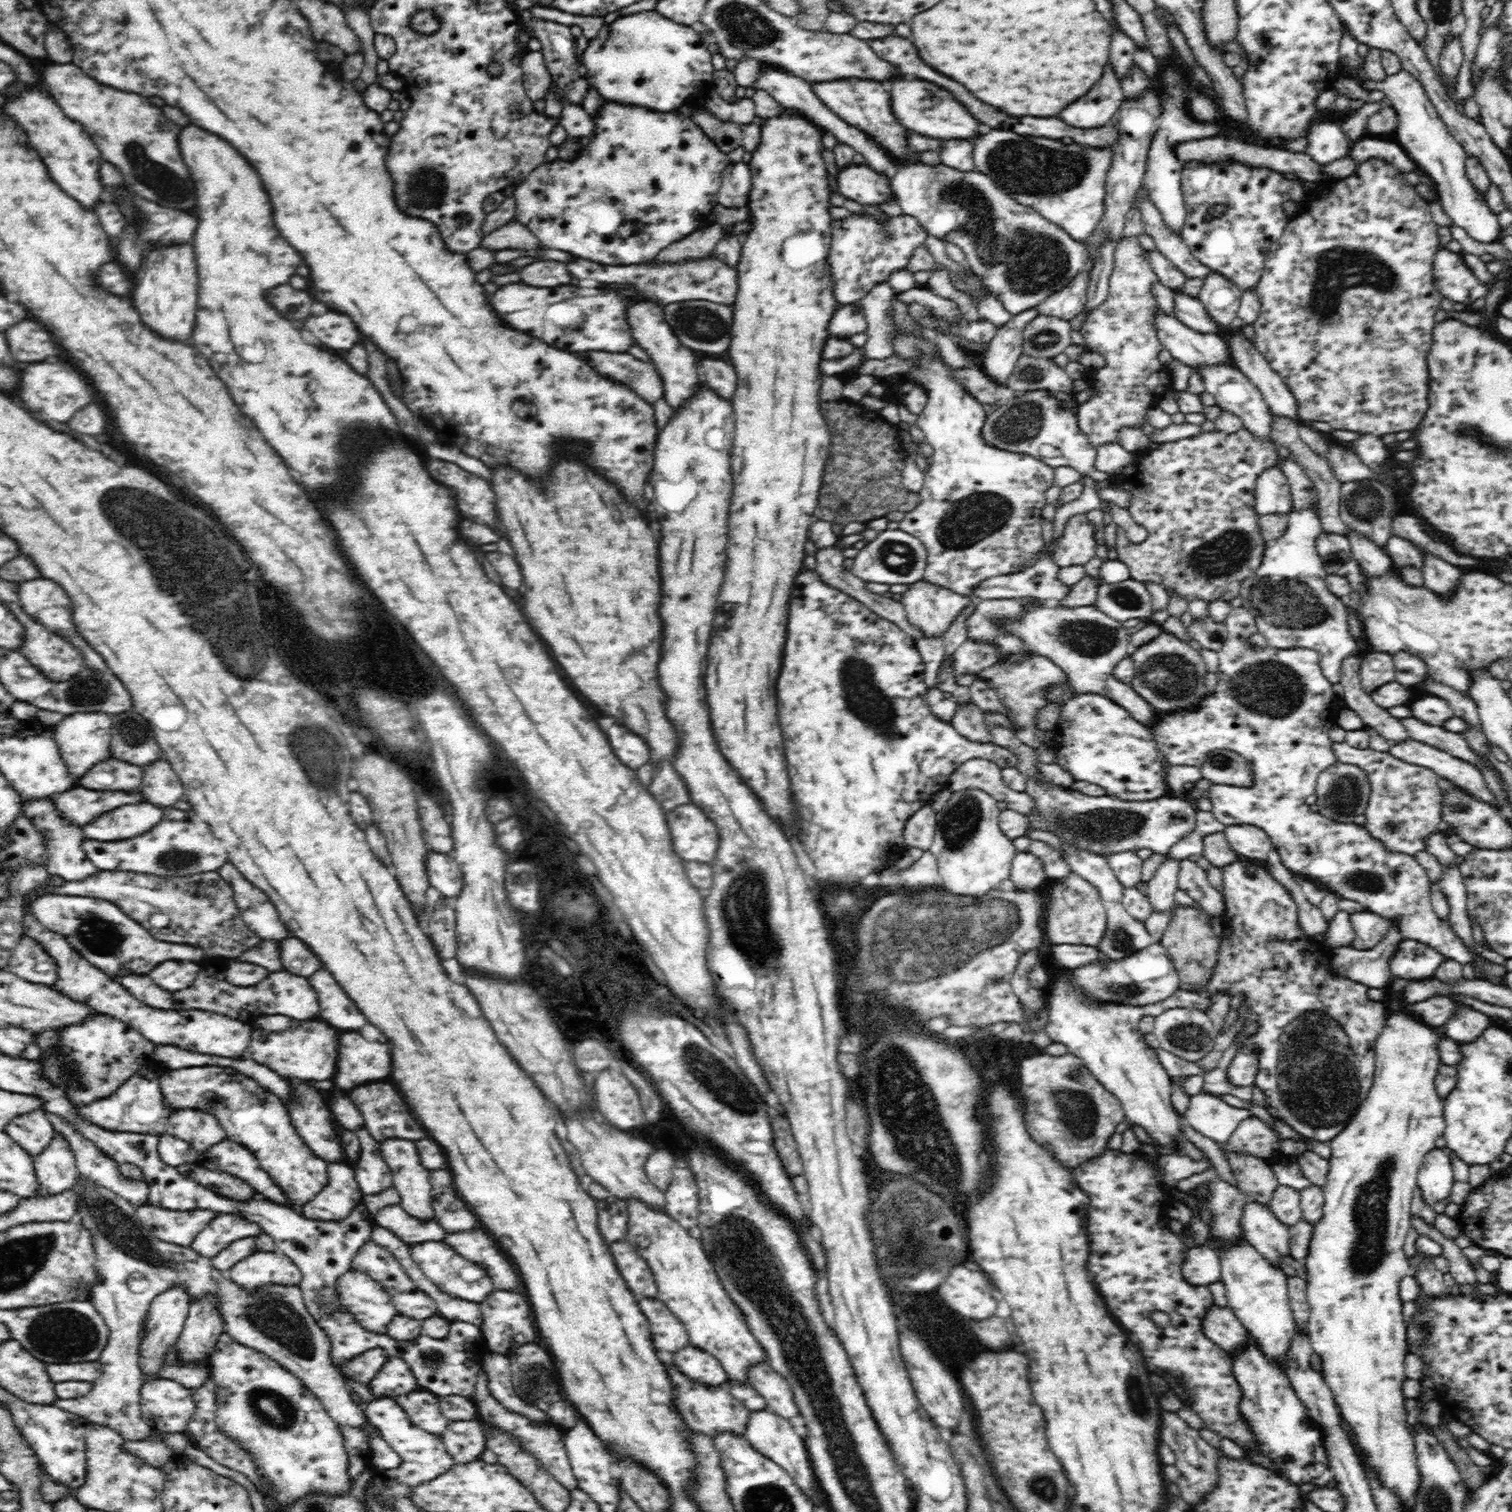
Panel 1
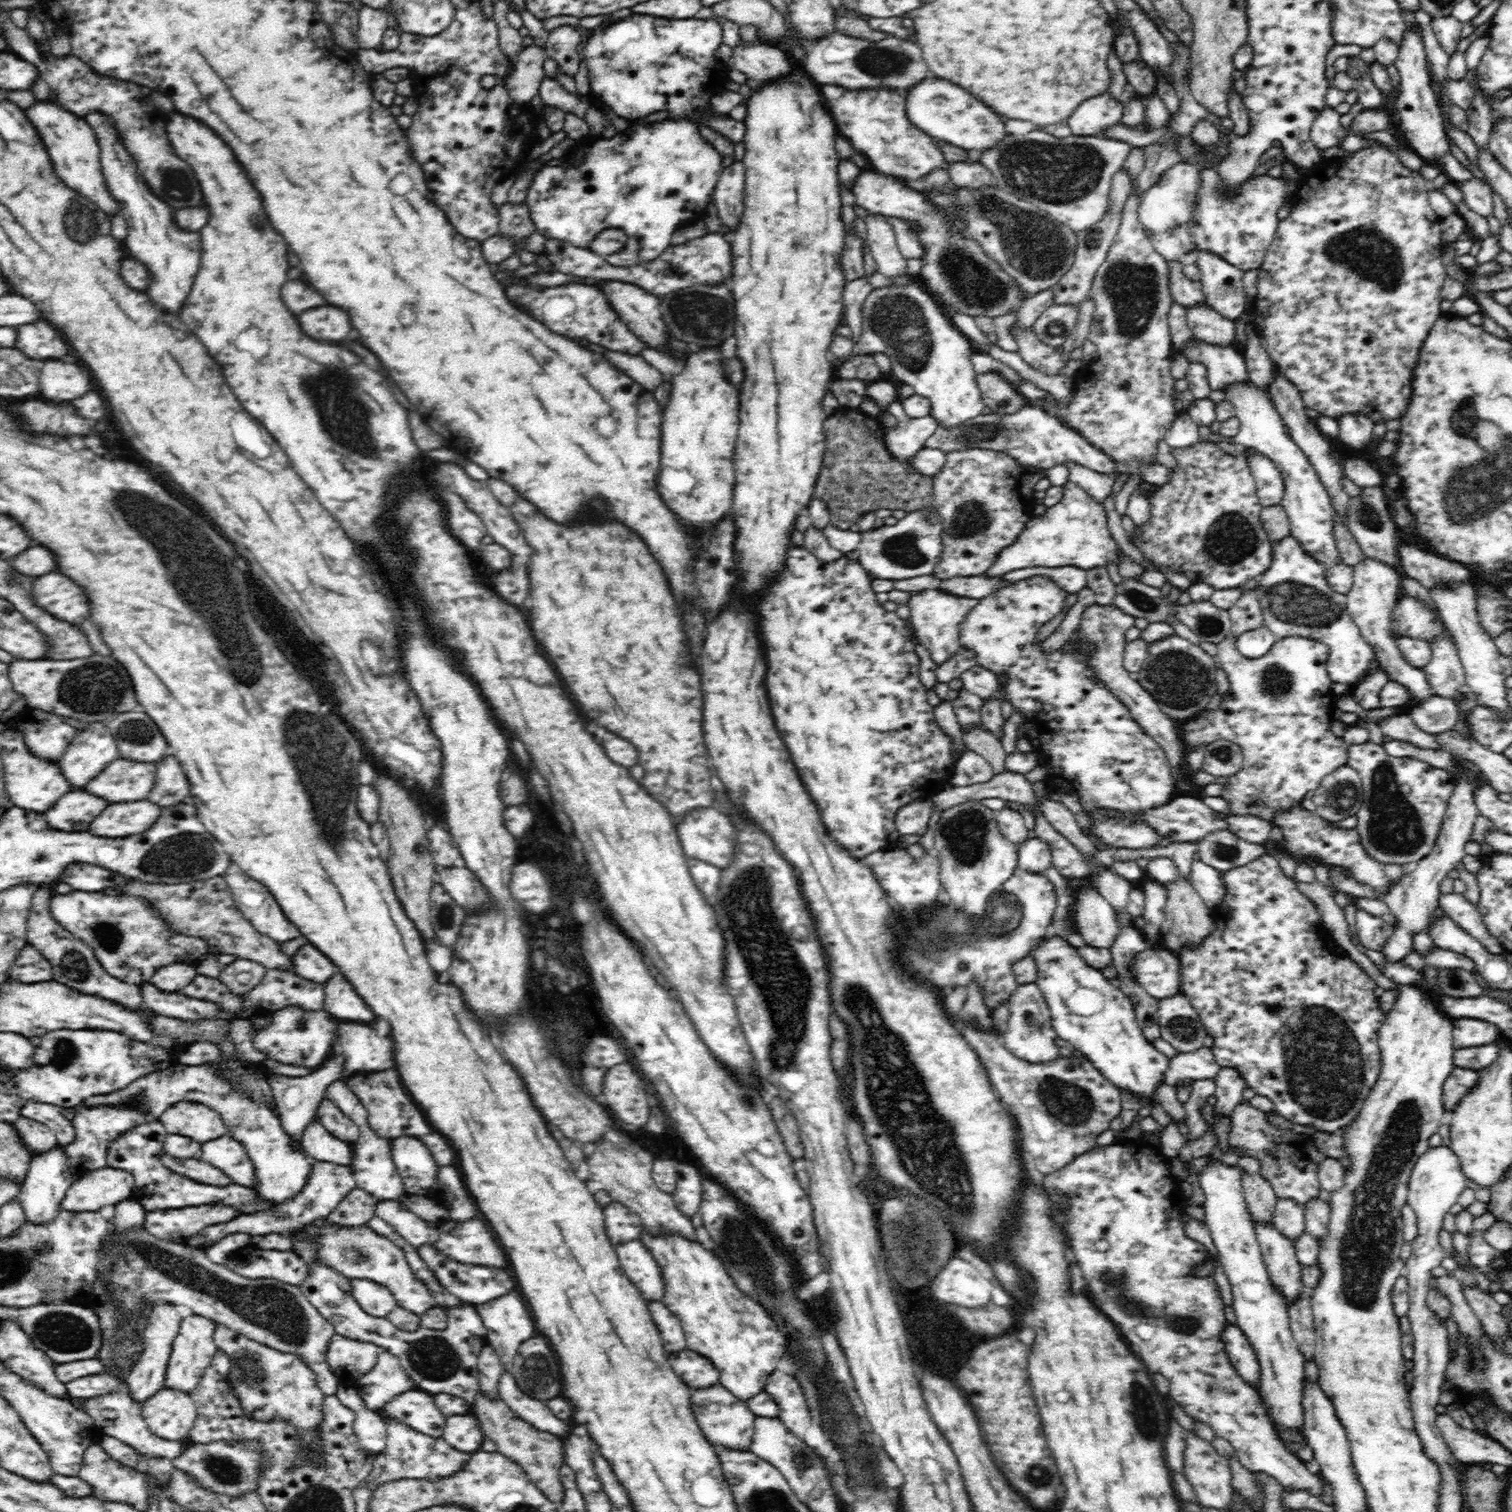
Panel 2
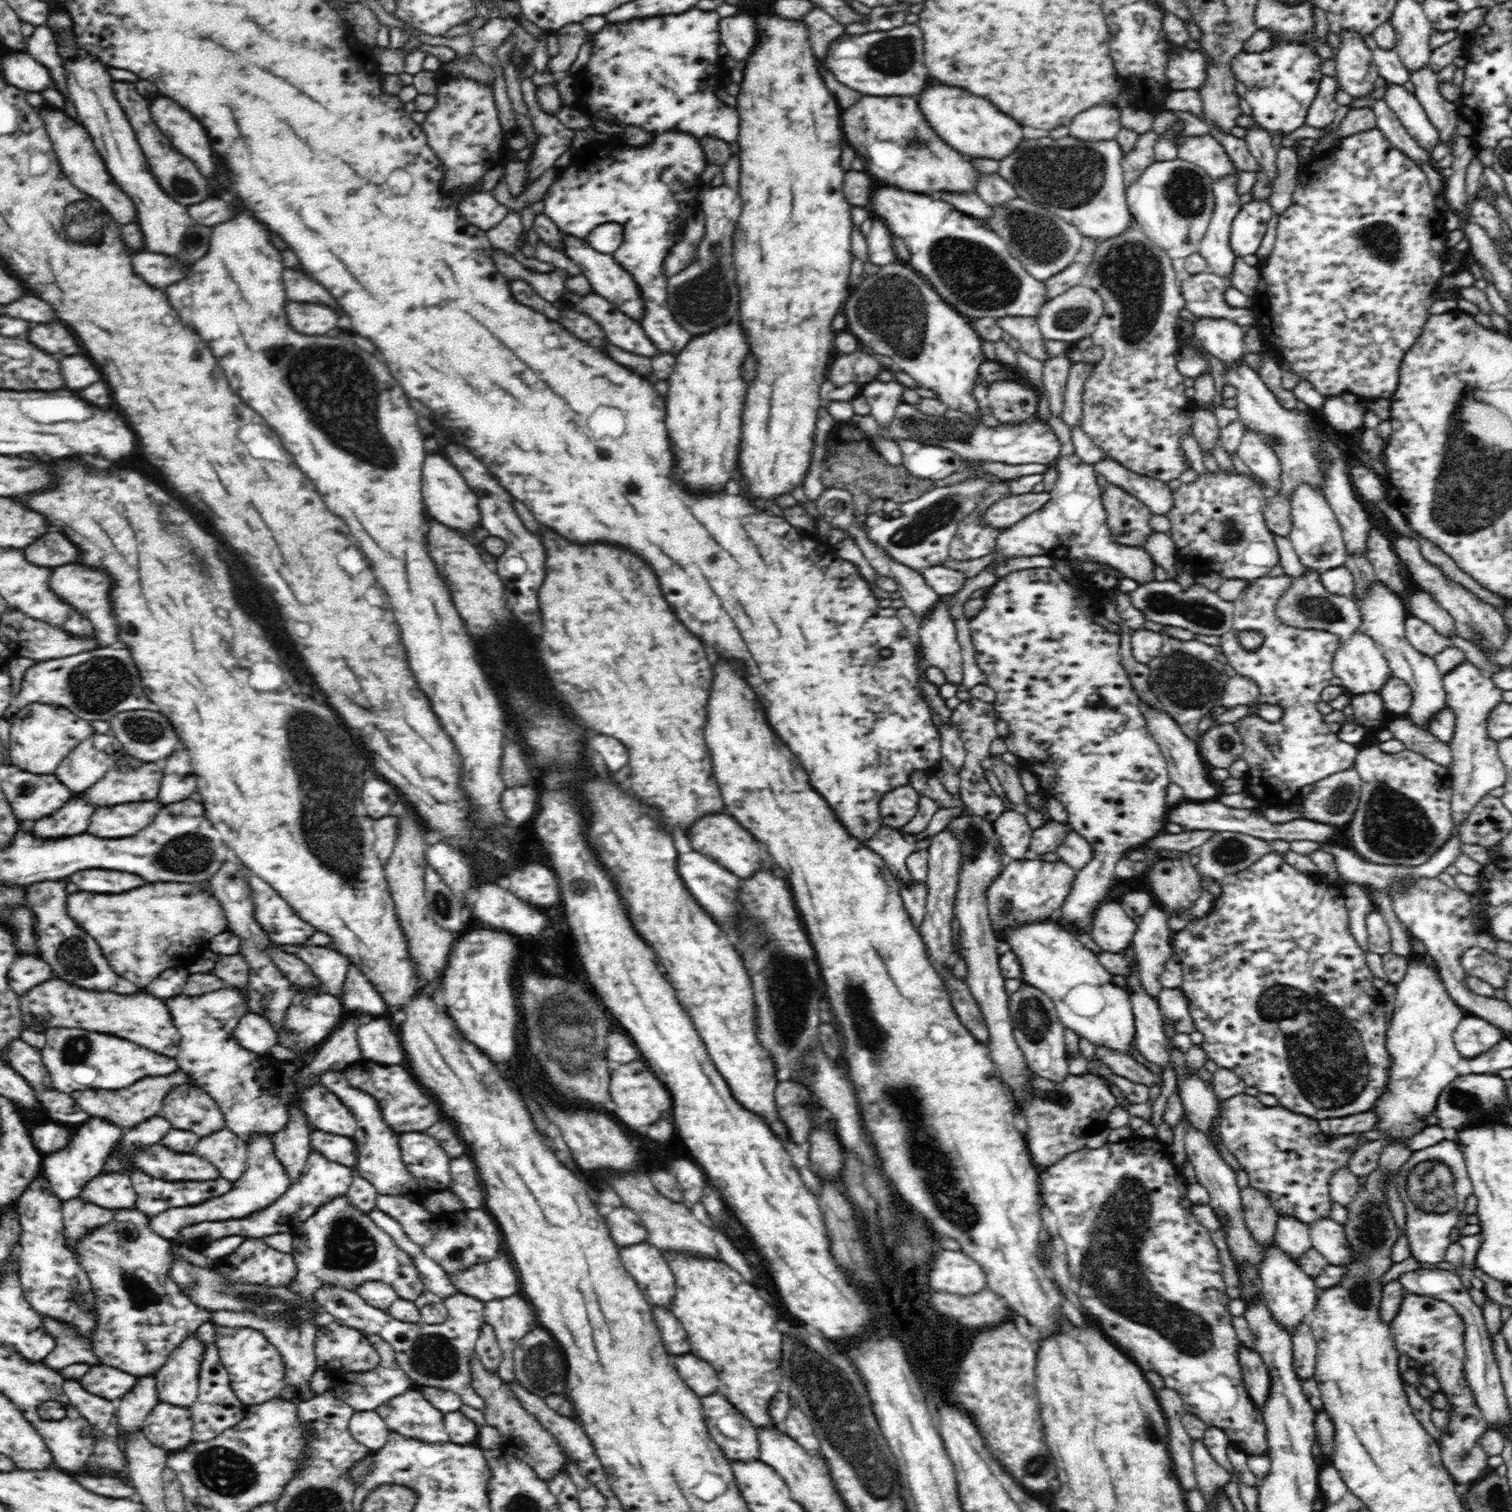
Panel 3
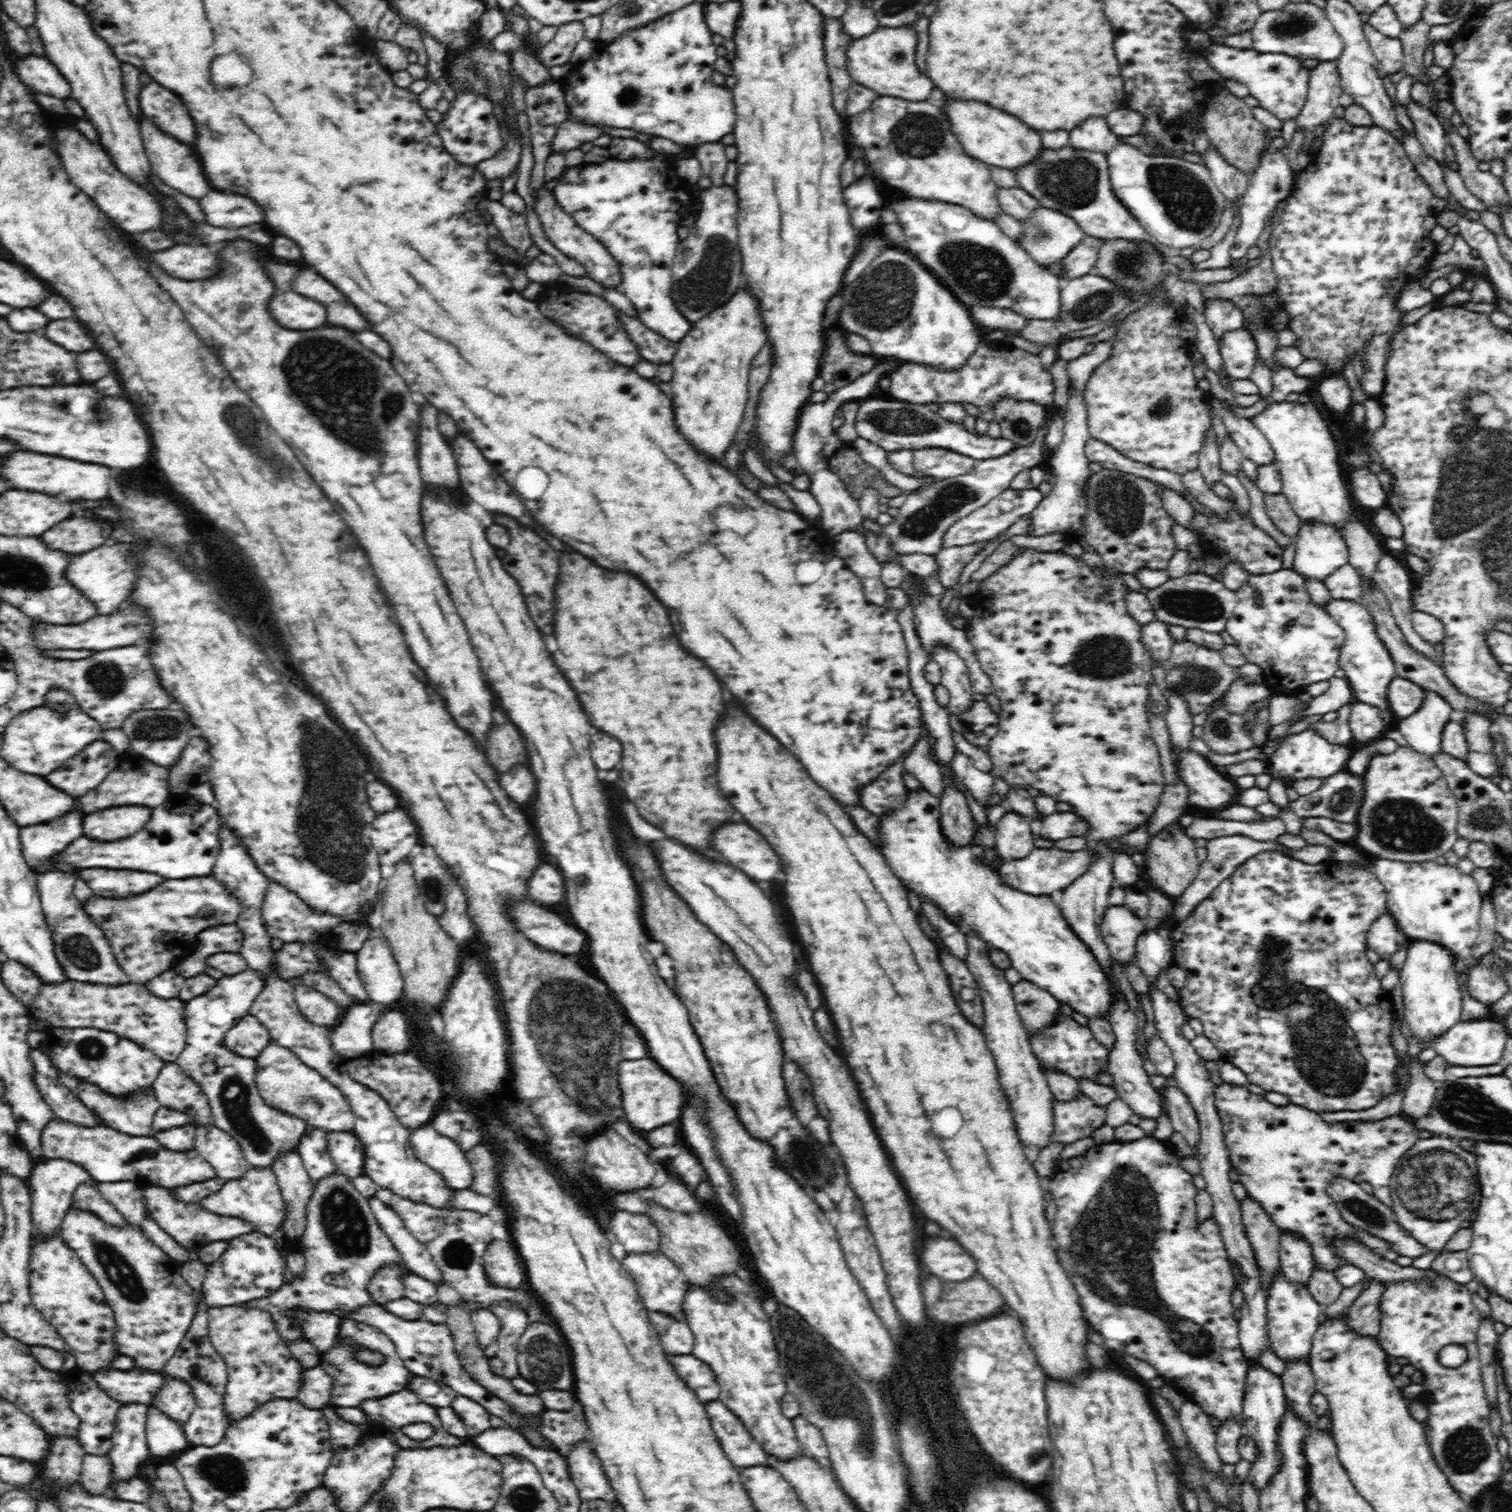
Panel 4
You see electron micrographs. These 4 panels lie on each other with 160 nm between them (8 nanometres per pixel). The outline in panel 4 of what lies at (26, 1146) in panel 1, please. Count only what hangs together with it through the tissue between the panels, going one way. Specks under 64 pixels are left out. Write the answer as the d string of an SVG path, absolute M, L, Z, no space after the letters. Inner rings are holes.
M54 1118L41 1134L41 1147L45 1159L64 1159L86 1169L94 1182L132 1181L141 1185L152 1184L171 1189L192 1182L204 1182L214 1178L214 1168L196 1152L174 1152L168 1150L150 1136L130 1136L119 1133L104 1124L97 1127L78 1126Z

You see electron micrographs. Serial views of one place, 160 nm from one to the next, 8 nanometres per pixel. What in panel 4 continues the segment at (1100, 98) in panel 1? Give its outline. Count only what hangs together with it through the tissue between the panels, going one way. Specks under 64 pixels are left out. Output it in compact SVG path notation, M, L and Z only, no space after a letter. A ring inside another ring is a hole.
M1094 116L1070 132L1070 144L1076 149L1088 149L1107 154L1115 147L1119 137L1110 130L1106 118Z

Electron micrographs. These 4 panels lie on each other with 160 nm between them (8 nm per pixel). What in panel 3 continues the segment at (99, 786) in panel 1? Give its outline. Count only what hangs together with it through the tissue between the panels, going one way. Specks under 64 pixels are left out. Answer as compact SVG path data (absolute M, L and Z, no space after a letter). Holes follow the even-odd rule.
M125 756L126 758L120 758L106 772L106 776L100 782L96 782L92 788L84 792L84 798L96 808L124 804L124 802L154 800L158 796L162 774L150 774L150 772L162 772L162 766L140 764L138 760ZM116 772L140 772L140 774L116 774Z

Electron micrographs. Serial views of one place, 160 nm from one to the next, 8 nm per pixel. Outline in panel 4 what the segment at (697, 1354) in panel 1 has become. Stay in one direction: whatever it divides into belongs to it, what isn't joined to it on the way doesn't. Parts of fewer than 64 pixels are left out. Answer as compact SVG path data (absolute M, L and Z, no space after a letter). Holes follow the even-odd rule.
M686 1354L686 1356L668 1356L672 1366L676 1368L678 1376L688 1384L688 1388L694 1390L694 1394L702 1400L702 1402L708 1402L708 1400L716 1400L718 1398L718 1384L716 1384L716 1378L714 1378L714 1372L710 1370L710 1366L706 1366L702 1360L694 1358L692 1354Z

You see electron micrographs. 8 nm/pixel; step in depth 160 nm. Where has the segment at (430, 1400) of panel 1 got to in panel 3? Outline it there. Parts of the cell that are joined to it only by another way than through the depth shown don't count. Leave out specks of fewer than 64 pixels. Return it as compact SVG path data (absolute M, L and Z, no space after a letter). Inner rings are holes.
M416 1387L392 1398L375 1411L387 1425L390 1432L405 1438L420 1438L428 1442L450 1442L444 1432L442 1412L434 1406Z

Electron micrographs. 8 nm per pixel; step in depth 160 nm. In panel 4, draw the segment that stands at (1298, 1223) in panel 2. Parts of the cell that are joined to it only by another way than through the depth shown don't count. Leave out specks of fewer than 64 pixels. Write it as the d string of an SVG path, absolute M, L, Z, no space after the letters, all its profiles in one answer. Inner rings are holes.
M1286 1231L1281 1233L1279 1243L1279 1261L1282 1273L1290 1282L1307 1286L1315 1267L1310 1243L1304 1237Z

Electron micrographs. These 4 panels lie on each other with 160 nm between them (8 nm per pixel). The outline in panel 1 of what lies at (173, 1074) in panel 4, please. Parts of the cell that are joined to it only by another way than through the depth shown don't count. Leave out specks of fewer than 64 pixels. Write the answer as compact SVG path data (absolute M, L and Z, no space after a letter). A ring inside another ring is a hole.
M176 1109L170 1114L166 1132L185 1140L199 1154L228 1138L219 1120L198 1109Z

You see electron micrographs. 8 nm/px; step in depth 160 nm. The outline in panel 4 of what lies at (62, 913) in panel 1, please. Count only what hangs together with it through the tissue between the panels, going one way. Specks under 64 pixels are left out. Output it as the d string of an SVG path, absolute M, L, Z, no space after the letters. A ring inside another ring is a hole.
M210 876L204 878L184 878L184 880L164 880L158 884L154 890L148 890L146 894L138 894L132 898L120 898L120 900L108 900L108 898L90 898L84 904L86 914L94 920L98 928L102 928L106 939L109 940L114 957L118 960L118 965L124 970L130 982L134 984L144 984L158 974L164 972L166 960L164 960L164 942L170 940L194 940L198 932L210 928L210 926L219 926L233 924L236 922L238 915L244 910L243 904L227 888L223 886L218 879Z

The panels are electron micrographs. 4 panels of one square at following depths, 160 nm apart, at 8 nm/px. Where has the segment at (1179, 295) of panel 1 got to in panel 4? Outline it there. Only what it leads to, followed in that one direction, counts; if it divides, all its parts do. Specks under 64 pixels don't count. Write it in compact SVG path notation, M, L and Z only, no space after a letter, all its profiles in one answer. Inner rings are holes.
M1246 329L1228 331L1218 339L1218 348L1227 376L1248 378L1256 364L1257 346Z

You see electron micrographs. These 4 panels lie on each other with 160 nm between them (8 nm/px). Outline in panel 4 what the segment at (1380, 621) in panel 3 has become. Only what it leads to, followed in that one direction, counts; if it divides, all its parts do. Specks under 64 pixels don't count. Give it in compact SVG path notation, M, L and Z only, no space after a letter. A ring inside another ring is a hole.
M1424 690L1422 706L1408 718L1403 718L1397 730L1410 748L1430 758L1441 750L1442 730L1450 722L1452 705L1436 691Z

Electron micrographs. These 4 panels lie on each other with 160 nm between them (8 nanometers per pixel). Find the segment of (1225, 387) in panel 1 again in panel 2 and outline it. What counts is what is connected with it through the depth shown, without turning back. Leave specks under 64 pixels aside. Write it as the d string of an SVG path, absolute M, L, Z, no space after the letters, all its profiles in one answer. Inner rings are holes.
M1251 381L1228 385L1221 391L1225 394L1225 399L1232 403L1235 417L1241 422L1238 434L1230 438L1230 442L1241 444L1245 448L1254 448L1258 453L1268 456L1282 474L1285 494L1281 506L1290 520L1290 535L1298 540L1302 549L1318 563L1330 566L1340 562L1334 538L1336 511L1331 504L1330 496L1312 464L1288 435L1287 428L1269 395Z

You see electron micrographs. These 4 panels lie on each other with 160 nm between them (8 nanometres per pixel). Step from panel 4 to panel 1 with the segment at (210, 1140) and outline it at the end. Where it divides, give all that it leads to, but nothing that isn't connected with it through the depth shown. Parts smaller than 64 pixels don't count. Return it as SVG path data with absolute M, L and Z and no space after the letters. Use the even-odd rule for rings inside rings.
M226 1138L220 1144L212 1146L210 1150L200 1153L196 1163L208 1170L234 1174L246 1180L252 1188L256 1188L260 1192L259 1196L274 1201L276 1204L288 1206L290 1209L294 1208L293 1203L286 1197L286 1193L282 1192L272 1177L260 1168L254 1153L240 1143Z

